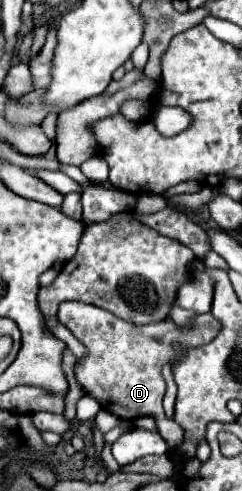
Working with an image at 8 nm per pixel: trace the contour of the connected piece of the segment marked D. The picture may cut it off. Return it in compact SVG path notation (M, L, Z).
M62 302L58 308L60 324L64 324L88 348L86 358L76 366L76 380L80 382L80 386L90 396L94 396L104 410L112 412L114 416L118 416L122 420L134 420L138 416L154 416L158 430L160 430L162 438L170 444L170 448L178 448L182 444L184 430L180 430L180 426L176 426L172 420L164 418L162 396L164 396L166 384L162 380L160 368L166 362L172 362L176 356L184 354L188 350L188 346L198 346L198 318L200 318L200 346L202 346L202 344L214 340L218 336L218 332L222 330L222 322L216 320L212 314L200 314L200 316L196 316L194 326L190 330L178 330L178 326L170 318L166 318L162 322L146 324L146 326L136 326L132 322L126 322L126 320L112 316L108 310L102 310L102 308L96 308L92 304L84 304L84 302Z

